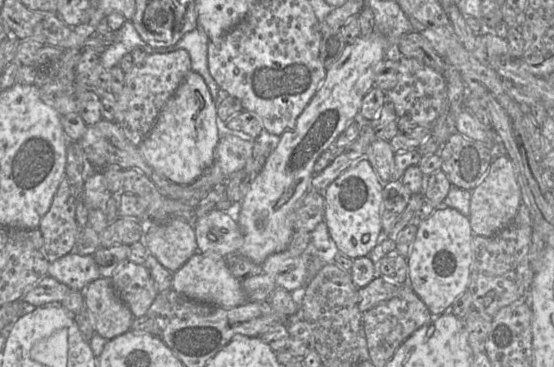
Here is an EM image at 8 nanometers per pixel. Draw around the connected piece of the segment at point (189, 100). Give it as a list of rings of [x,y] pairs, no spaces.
[[[190,71],[138,146],[139,152],[161,176],[178,185],[190,185],[206,173],[214,162],[219,143],[216,120],[217,107],[203,77]]]

